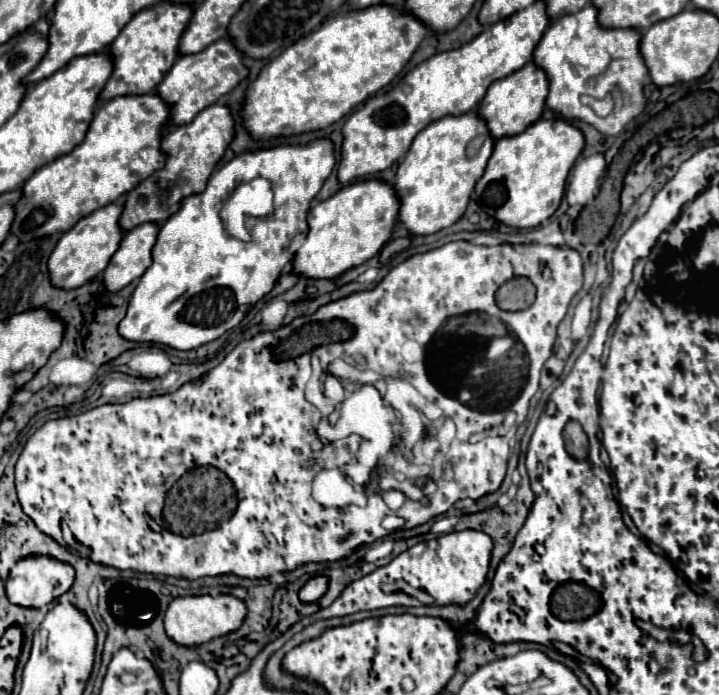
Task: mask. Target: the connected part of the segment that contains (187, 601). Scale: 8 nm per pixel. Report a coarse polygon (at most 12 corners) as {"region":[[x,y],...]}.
{"region":[[234,596],[174,598],[164,628],[178,646],[236,632],[246,604]]}

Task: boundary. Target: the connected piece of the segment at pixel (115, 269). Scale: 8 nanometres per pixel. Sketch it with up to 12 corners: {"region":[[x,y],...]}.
{"region":[[148,222],[124,234],[104,270],[110,292],[148,270],[160,226]]}

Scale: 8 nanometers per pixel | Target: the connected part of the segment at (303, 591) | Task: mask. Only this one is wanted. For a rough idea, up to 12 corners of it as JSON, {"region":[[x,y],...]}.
{"region":[[324,576],[308,580],[298,598],[304,604],[318,602],[328,588]]}

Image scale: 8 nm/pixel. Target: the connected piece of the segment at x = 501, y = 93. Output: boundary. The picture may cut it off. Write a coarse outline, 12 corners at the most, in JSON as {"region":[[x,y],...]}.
{"region":[[534,62],[496,80],[478,112],[492,138],[542,116],[546,72]]}

